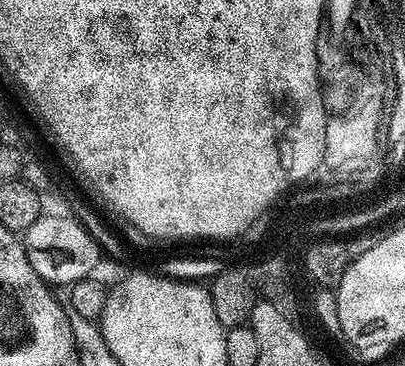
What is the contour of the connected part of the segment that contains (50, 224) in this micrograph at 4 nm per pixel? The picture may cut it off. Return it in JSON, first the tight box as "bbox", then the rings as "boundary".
{"bbox":[24,216,100,287],"boundary":[[[40,216],[36,219],[36,223],[32,223],[32,227],[26,229],[24,234],[28,263],[32,263],[36,275],[40,275],[43,281],[54,287],[57,285],[69,287],[75,281],[91,276],[98,265],[98,255],[100,256],[99,245],[94,241],[92,235],[76,216],[67,216]]]}

